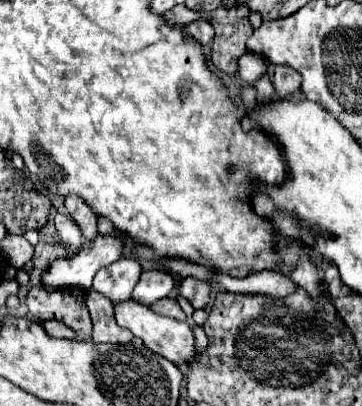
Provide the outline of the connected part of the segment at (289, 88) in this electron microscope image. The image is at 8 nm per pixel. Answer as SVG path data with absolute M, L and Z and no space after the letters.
M269 63L267 77L271 79L271 83L273 83L279 97L289 97L289 95L297 93L299 87L301 87L301 75L289 65L273 65L273 63Z

